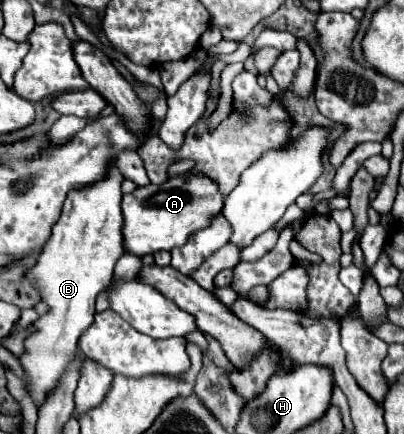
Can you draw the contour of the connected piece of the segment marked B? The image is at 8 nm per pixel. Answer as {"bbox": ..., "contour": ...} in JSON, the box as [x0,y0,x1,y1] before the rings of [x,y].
{"bbox":[19,159,125,407],"contour":[[[113,159],[109,169],[107,169],[105,179],[95,181],[93,185],[87,185],[85,189],[69,191],[67,199],[65,199],[65,205],[63,205],[61,219],[55,223],[53,233],[51,233],[49,241],[45,243],[43,253],[37,259],[37,265],[29,271],[29,277],[41,289],[43,301],[49,305],[47,315],[39,317],[39,321],[33,323],[37,327],[37,333],[33,333],[31,337],[25,339],[25,353],[19,357],[21,365],[27,371],[27,377],[31,381],[29,393],[31,393],[31,397],[33,397],[37,407],[43,403],[47,391],[57,385],[57,381],[63,375],[65,367],[79,355],[77,341],[79,341],[79,335],[93,323],[95,299],[109,285],[109,281],[113,277],[113,267],[115,267],[117,259],[125,253],[123,235],[121,235],[121,225],[123,225],[121,181],[123,181],[123,177],[121,177],[121,173],[117,173],[115,159]]]}

